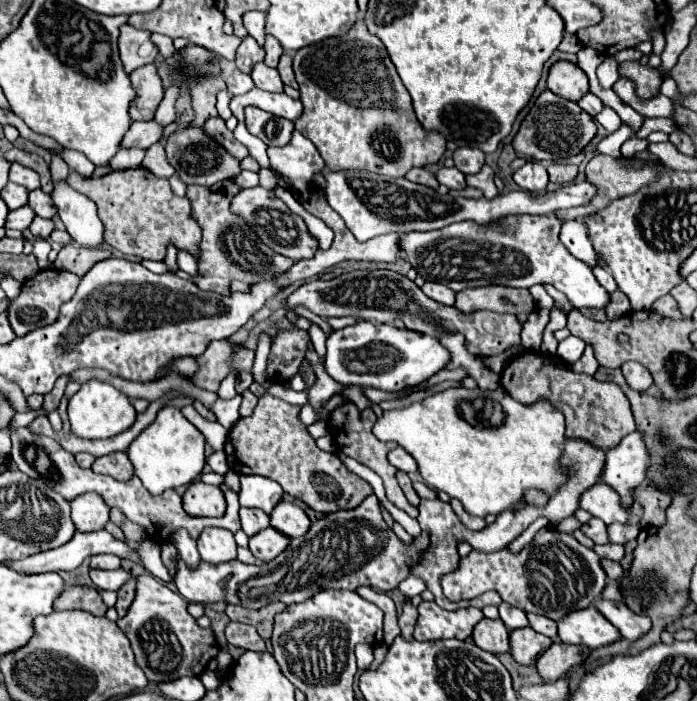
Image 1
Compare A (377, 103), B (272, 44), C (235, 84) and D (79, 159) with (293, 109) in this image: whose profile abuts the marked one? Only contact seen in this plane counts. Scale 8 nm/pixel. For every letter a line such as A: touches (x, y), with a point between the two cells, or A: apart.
A: touches (301, 112)
B: apart
C: touches (245, 92)
D: apart

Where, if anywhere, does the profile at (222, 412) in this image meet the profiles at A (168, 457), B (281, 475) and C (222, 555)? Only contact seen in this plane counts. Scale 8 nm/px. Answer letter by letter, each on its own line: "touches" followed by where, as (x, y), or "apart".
A: apart
B: touches (234, 423)
C: apart

